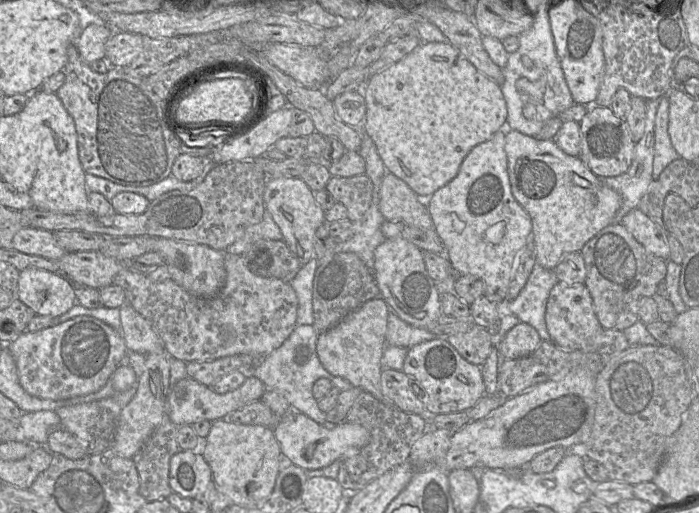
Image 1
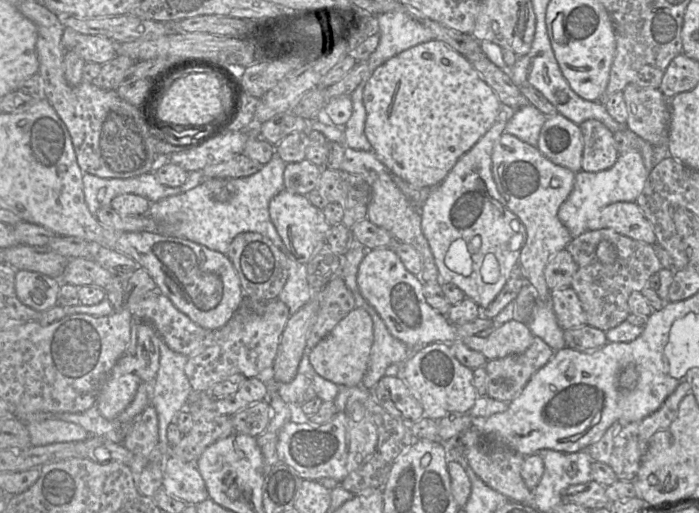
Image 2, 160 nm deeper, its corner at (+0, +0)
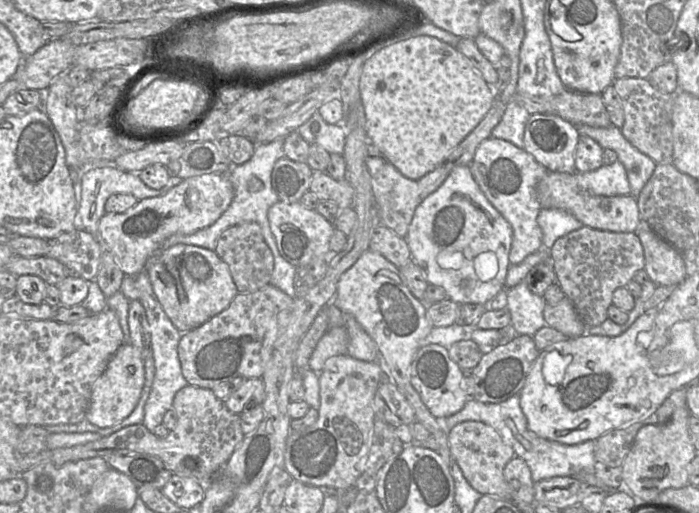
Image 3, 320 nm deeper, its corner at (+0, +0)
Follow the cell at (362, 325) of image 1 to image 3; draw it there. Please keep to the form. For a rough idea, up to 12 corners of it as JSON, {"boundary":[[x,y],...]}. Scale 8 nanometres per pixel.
{"boundary":[[345,327],[329,328],[318,341],[308,368],[320,373],[327,359],[346,354]]}

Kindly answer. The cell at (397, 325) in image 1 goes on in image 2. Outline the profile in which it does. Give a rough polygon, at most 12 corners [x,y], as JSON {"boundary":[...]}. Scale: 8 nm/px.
{"boundary":[[371,305],[374,340],[361,386],[372,390],[414,349],[395,338]]}

